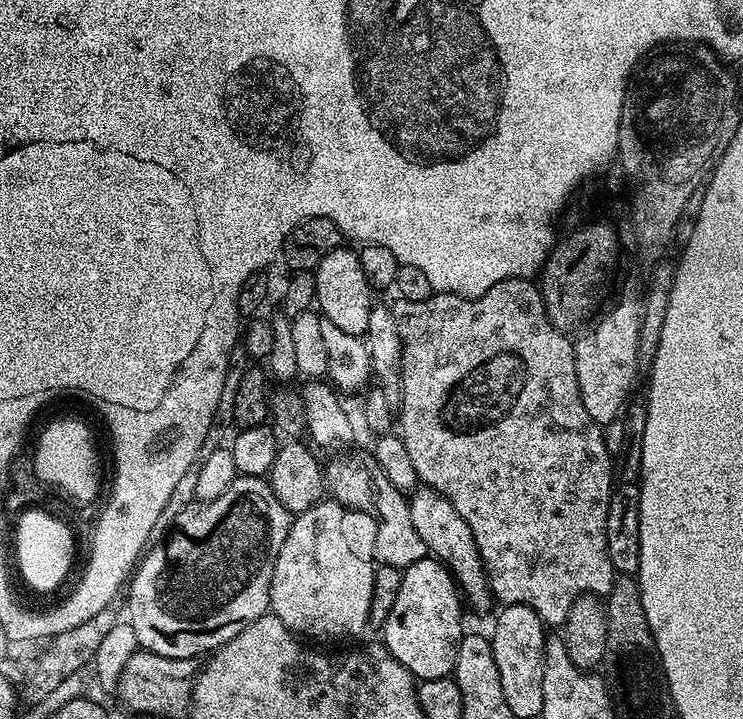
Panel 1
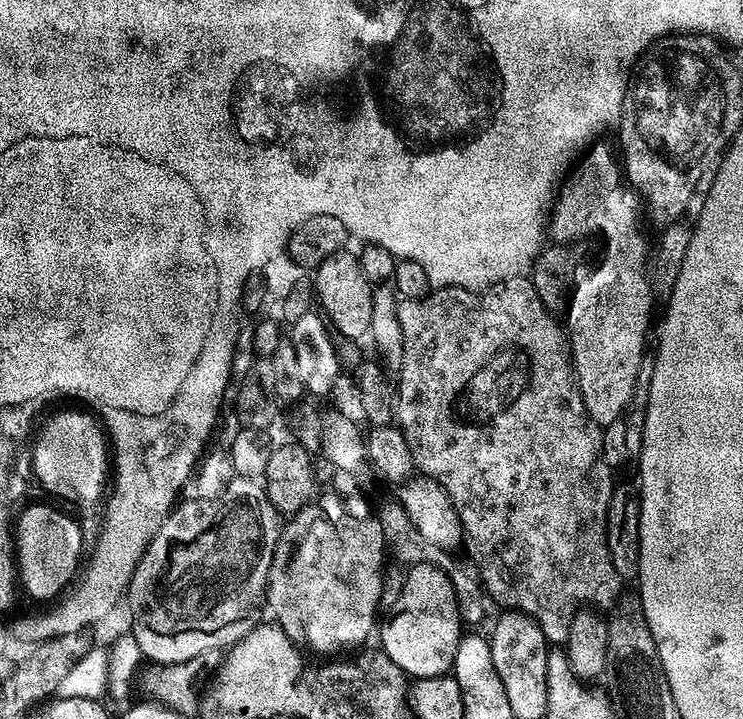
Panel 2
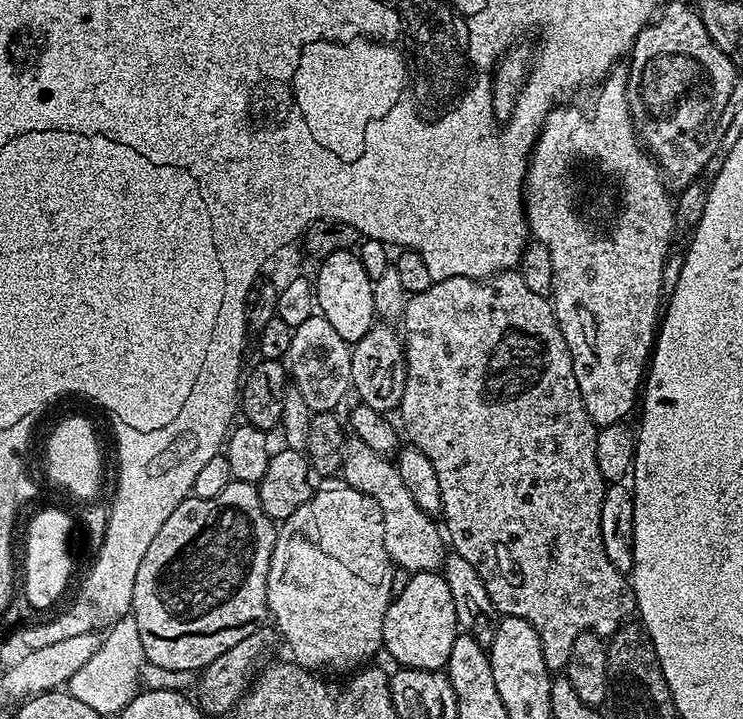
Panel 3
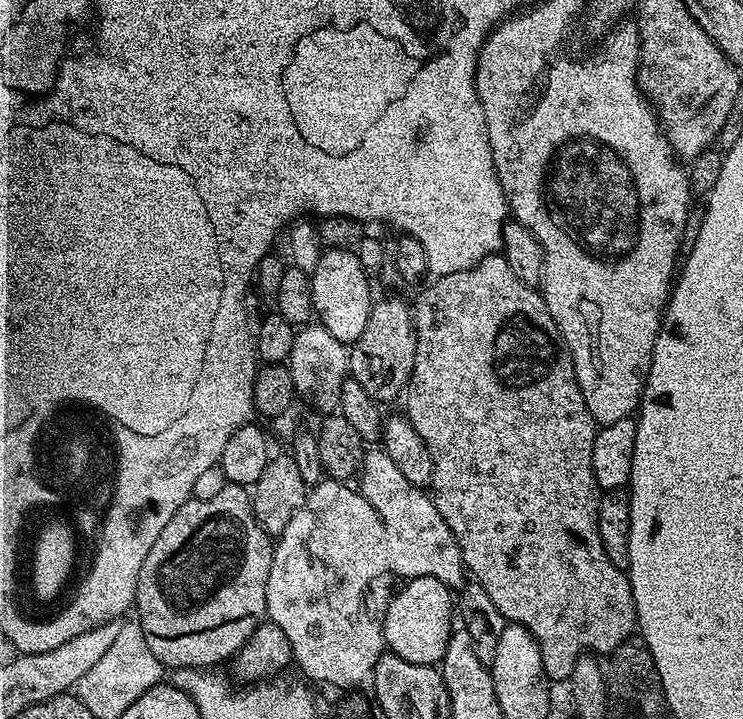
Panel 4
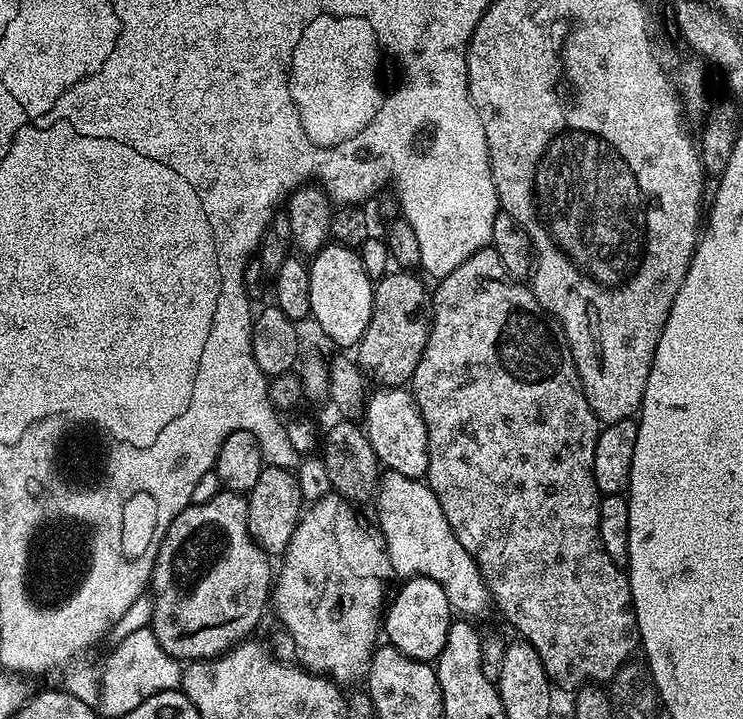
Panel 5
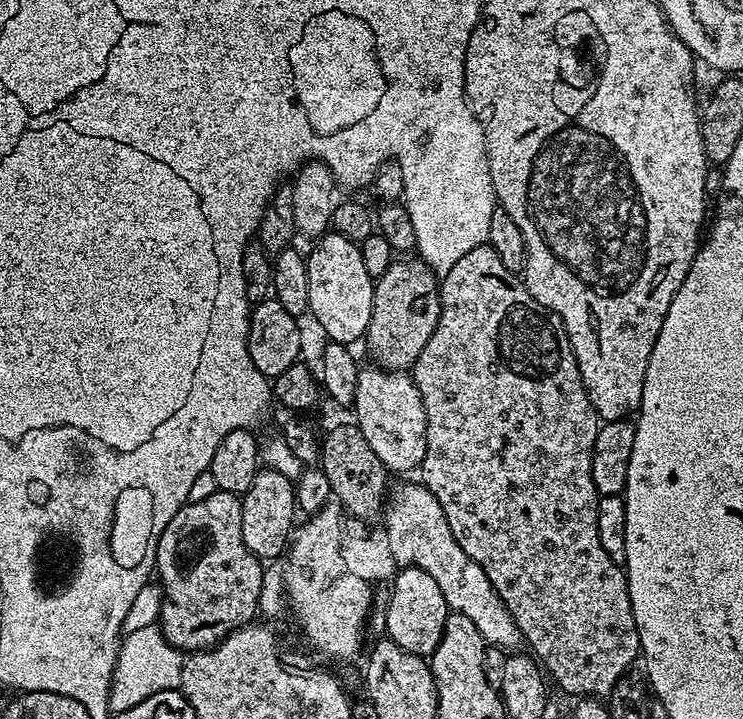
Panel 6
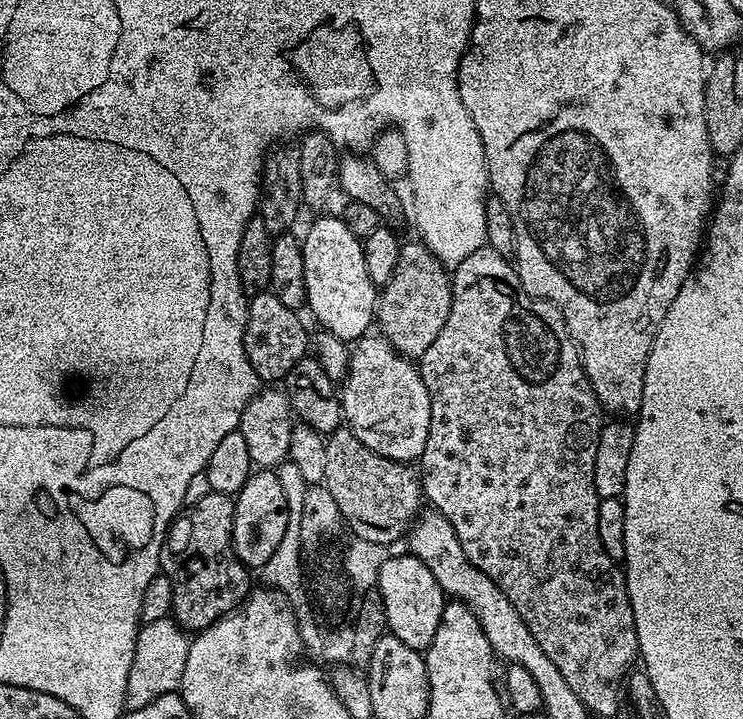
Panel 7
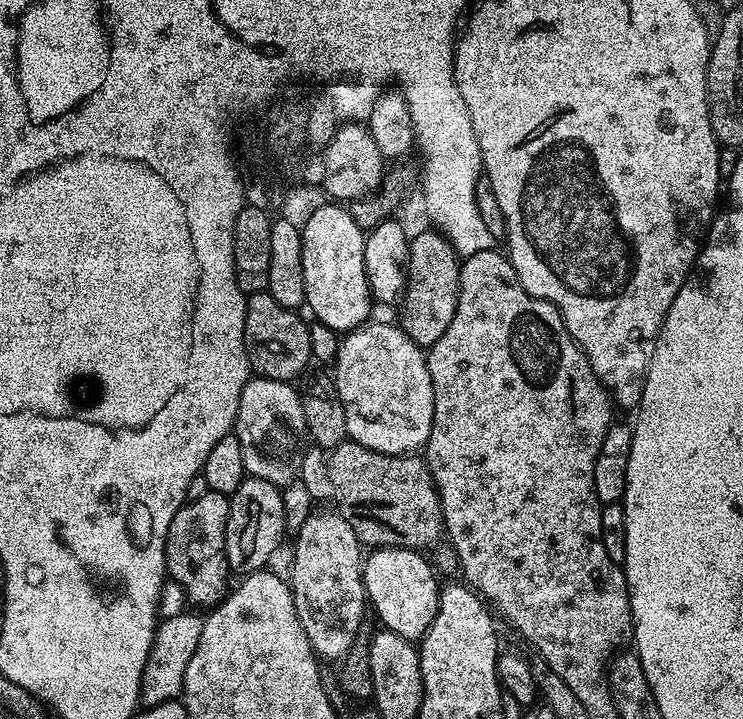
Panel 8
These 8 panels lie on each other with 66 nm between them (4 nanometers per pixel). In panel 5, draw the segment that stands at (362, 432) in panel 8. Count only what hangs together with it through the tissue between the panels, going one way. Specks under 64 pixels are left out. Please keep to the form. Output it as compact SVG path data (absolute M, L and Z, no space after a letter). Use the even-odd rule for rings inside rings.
M381 387L369 395L362 417L368 441L377 461L389 469L401 472L406 478L419 480L428 474L427 430L420 411L407 387Z

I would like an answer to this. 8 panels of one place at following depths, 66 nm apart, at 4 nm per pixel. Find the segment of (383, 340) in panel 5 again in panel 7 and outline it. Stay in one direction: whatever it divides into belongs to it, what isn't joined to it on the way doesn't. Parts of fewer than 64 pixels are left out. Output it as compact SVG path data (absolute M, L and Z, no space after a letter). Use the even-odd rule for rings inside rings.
M418 240L405 241L395 263L394 273L382 286L377 299L376 322L384 338L391 341L396 352L418 360L438 338L449 317L452 284L449 269Z

